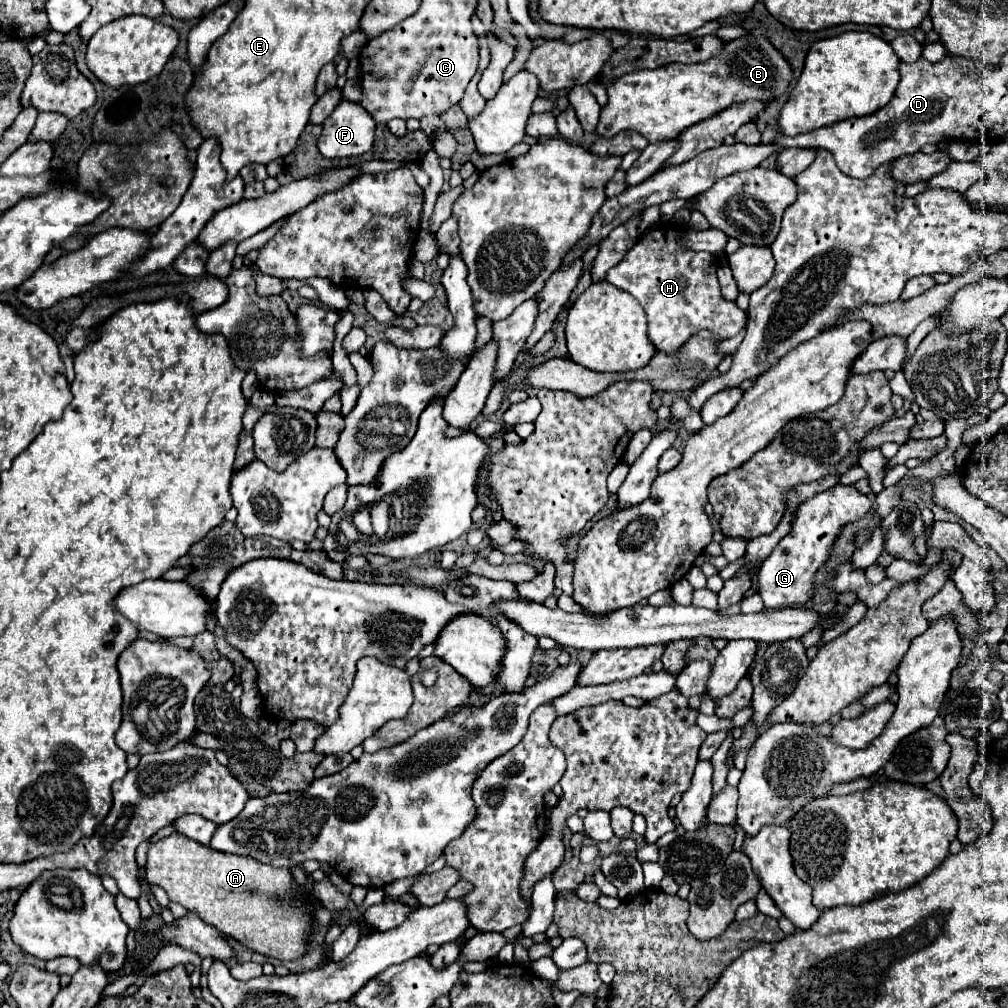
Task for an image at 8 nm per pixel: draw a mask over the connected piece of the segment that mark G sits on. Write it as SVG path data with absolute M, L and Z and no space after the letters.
M834 486L806 500L796 514L792 530L778 542L772 554L758 570L760 590L766 608L792 608L794 604L806 604L814 596L814 574L832 556L832 544L840 536L840 530L864 518L872 510L872 500L850 486Z

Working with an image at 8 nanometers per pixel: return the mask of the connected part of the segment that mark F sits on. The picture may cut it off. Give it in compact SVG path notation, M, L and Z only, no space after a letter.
M340 102L326 118L318 138L318 150L324 158L362 156L372 148L374 120L356 102Z

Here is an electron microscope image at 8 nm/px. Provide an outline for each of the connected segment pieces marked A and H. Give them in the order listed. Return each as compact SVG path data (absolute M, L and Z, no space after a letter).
M172 834L148 848L144 872L150 886L164 888L172 902L184 906L190 912L196 912L202 920L212 924L224 936L240 942L252 952L264 954L266 958L296 960L308 950L306 938L312 924L312 914L306 908L306 902L298 892L298 884L288 868L272 868L268 864L252 860L250 856L214 852L212 848L198 844L196 840L190 840L182 834Z
M654 226L644 232L640 240L630 248L606 276L610 284L632 294L648 316L648 334L652 344L666 354L672 354L700 330L718 334L720 340L728 340L740 332L746 324L746 312L734 302L728 302L720 294L716 278L716 258L710 252L692 252L678 244L682 230L672 226Z

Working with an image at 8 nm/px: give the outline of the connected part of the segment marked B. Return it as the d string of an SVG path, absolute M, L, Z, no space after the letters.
M748 32L728 42L720 56L700 64L668 64L656 70L638 70L608 86L608 104L600 112L596 134L612 138L622 130L634 130L648 142L674 140L686 128L716 116L732 104L760 100L766 106L788 92L792 68L786 58L762 34Z

